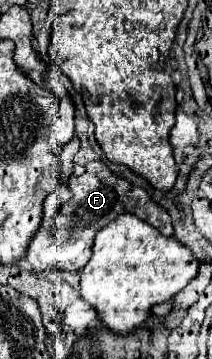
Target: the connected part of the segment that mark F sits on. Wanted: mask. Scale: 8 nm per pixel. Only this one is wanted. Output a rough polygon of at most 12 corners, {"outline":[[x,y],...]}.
{"outline":[[103,161],[69,177],[71,199],[43,223],[23,261],[79,271],[95,233],[133,211],[165,211]]}

